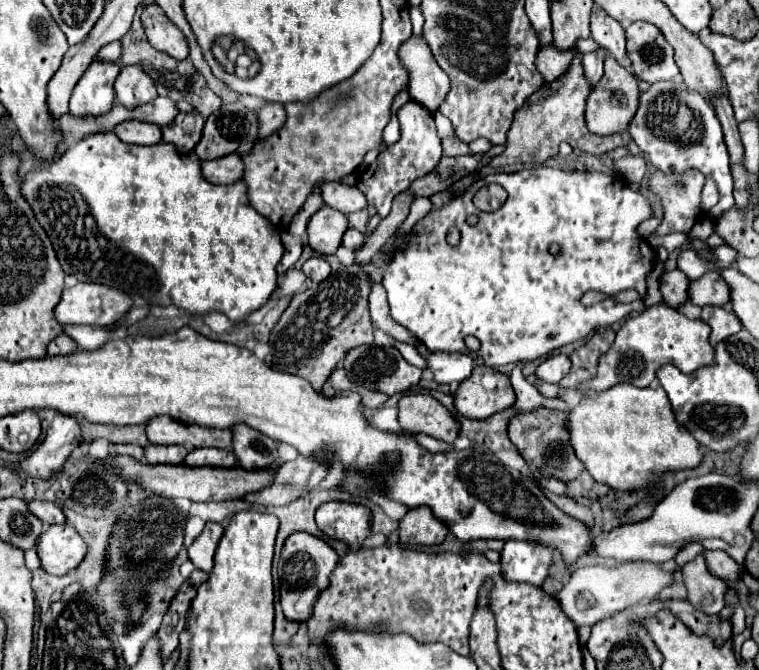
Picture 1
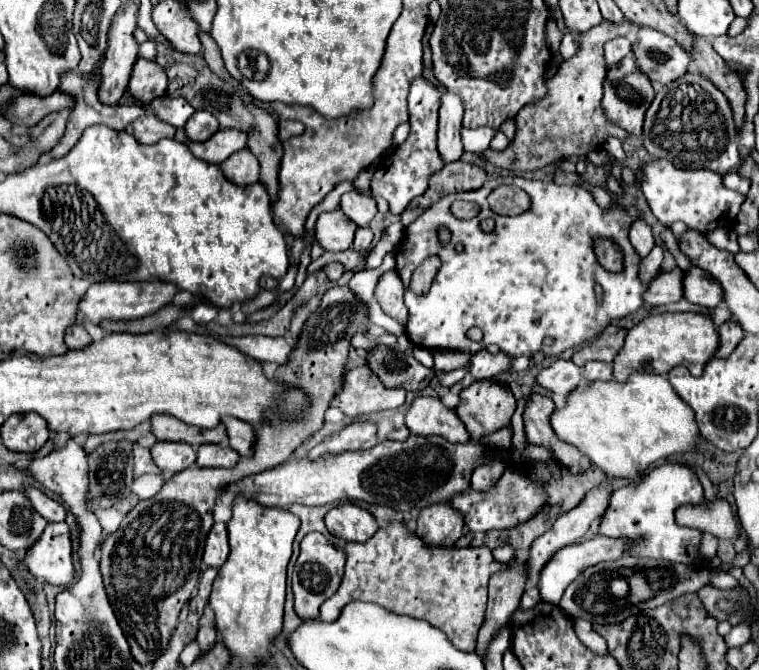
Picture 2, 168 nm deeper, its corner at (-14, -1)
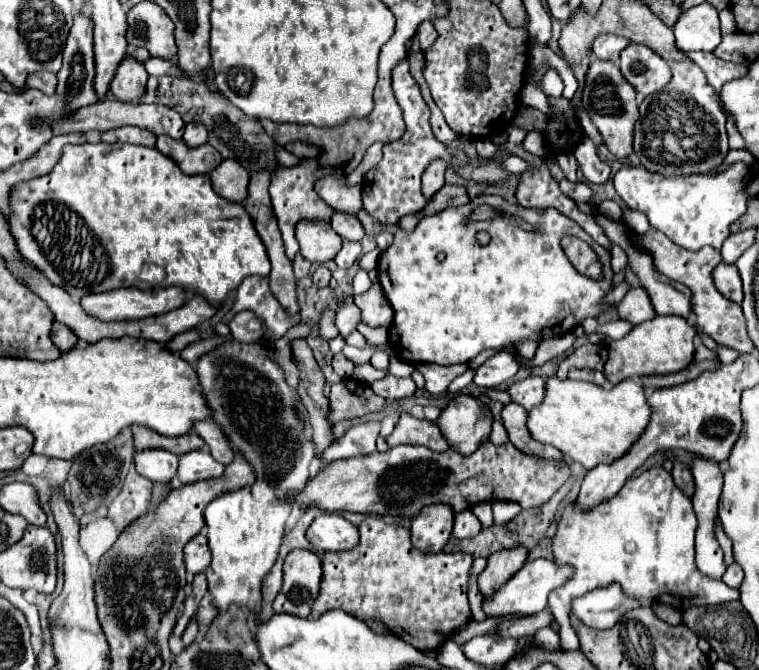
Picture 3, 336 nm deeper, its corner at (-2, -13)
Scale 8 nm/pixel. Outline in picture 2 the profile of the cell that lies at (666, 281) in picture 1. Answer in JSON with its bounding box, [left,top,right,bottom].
[646,268,684,306]

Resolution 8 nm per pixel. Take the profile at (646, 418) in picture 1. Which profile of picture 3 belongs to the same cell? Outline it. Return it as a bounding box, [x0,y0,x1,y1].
[528,378,650,470]

